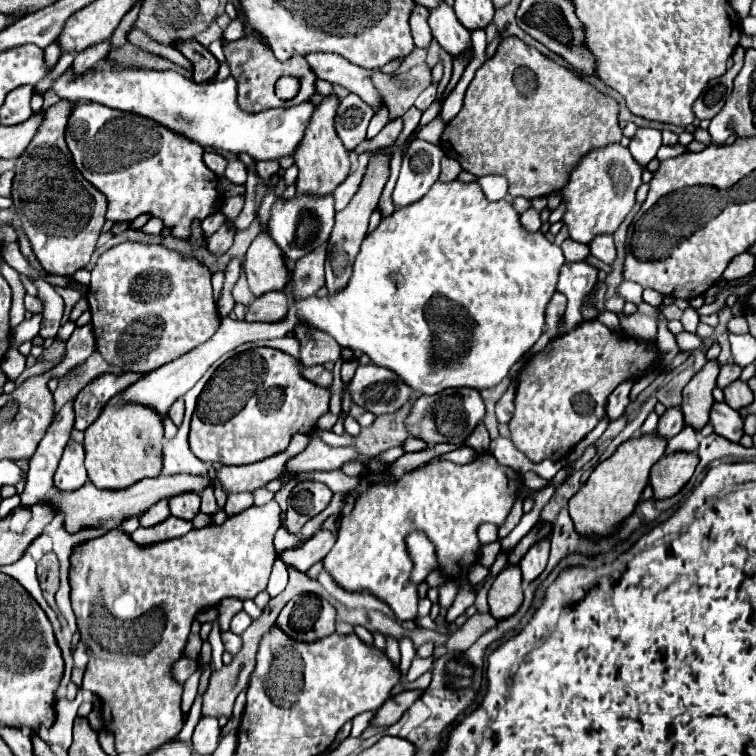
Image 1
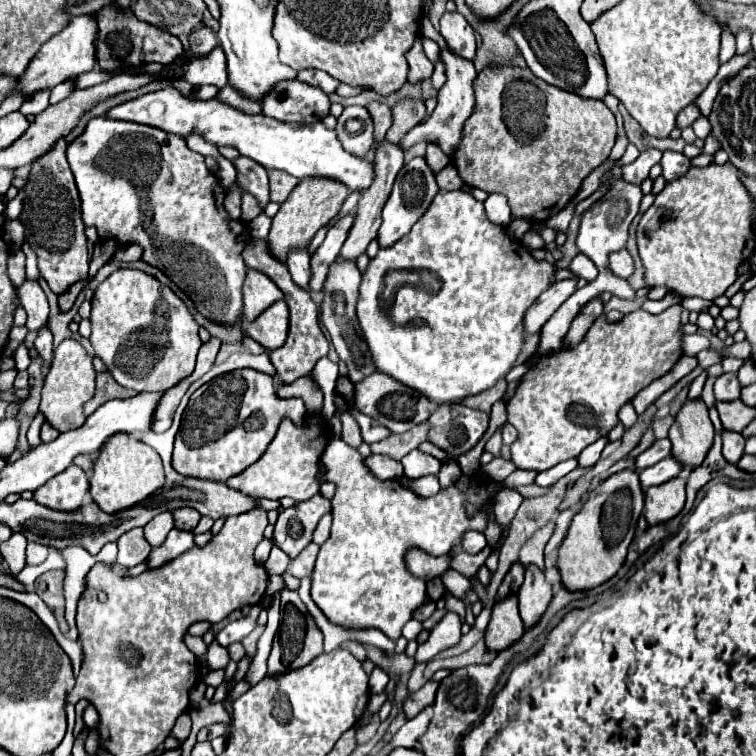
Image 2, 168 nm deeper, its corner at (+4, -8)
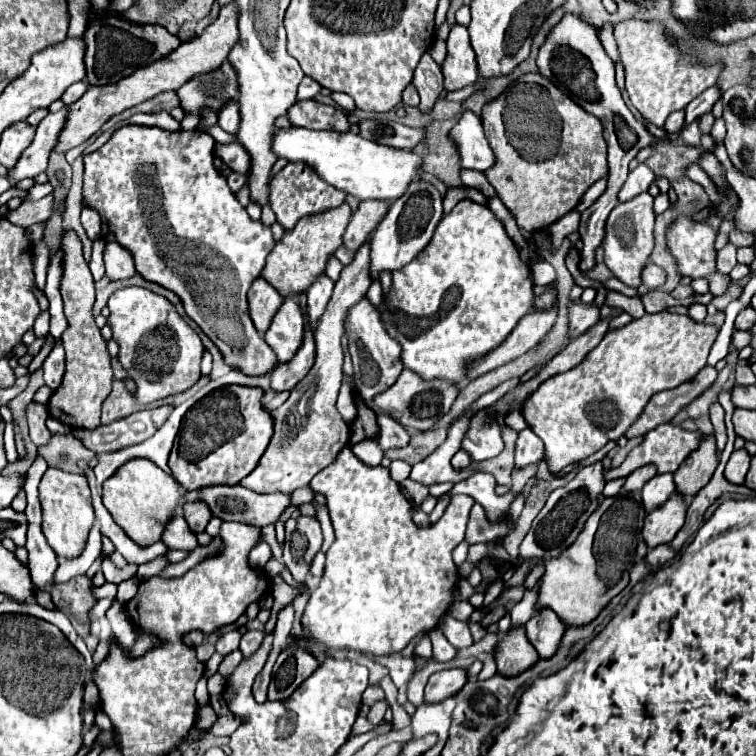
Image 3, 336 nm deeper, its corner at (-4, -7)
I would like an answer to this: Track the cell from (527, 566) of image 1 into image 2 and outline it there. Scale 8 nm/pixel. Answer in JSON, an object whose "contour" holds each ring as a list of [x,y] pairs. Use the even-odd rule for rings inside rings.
{"contour":[[[530,564],[524,572],[524,582],[518,590],[518,602],[520,602],[520,616],[524,620],[524,626],[534,626],[540,616],[544,614],[548,602],[552,598],[552,588],[544,578],[544,572]]]}

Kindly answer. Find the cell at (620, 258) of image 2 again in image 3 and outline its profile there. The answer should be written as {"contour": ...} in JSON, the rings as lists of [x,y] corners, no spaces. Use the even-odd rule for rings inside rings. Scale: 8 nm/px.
{"contour":[[[648,263],[648,265],[644,267],[644,271],[642,271],[642,283],[644,283],[646,287],[650,287],[650,289],[658,289],[660,285],[666,283],[666,271],[660,269],[658,265]]]}

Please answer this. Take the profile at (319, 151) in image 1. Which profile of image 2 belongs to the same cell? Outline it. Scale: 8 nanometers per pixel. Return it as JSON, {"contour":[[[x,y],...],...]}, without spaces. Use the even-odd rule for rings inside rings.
{"contour":[[[300,180],[298,188],[290,194],[290,200],[286,204],[280,204],[278,214],[272,218],[272,228],[268,234],[270,252],[278,260],[286,260],[286,254],[290,248],[308,246],[318,228],[322,228],[330,218],[334,218],[348,196],[346,184],[338,184],[338,180]]]}

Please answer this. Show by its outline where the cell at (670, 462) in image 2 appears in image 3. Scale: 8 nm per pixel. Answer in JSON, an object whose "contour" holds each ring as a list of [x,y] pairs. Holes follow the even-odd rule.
{"contour":[[[656,475],[652,477],[644,489],[642,489],[642,505],[650,513],[652,509],[658,509],[664,505],[664,501],[674,493],[674,481],[672,475]]]}

